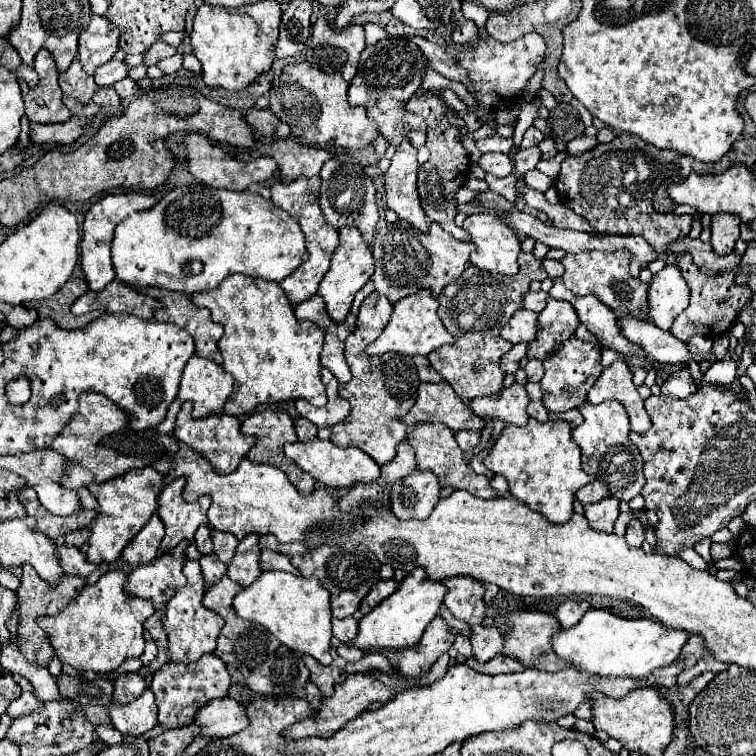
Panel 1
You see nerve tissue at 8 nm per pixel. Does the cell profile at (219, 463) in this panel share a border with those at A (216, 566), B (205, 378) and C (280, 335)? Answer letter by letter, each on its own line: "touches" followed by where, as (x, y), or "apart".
A: apart
B: touches (199, 418)
C: touches (230, 414)

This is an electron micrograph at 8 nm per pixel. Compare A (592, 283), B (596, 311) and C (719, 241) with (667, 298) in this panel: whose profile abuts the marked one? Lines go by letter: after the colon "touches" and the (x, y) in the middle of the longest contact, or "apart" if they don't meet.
A: touches (647, 302)
B: apart
C: apart

